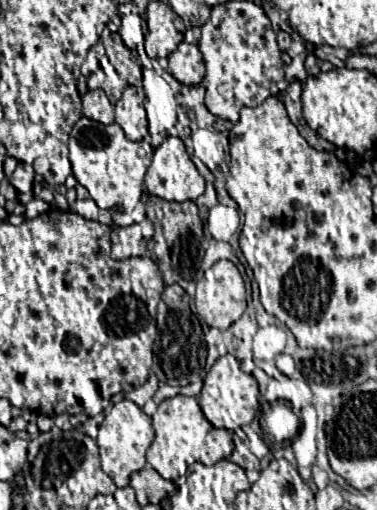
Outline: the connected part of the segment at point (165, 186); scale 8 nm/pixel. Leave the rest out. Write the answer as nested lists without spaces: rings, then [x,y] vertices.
[[[166,138],[154,152],[152,164],[146,172],[146,190],[152,196],[158,196],[168,202],[186,202],[196,200],[204,194],[204,178],[198,174],[194,162],[186,154],[186,148],[180,138]]]

